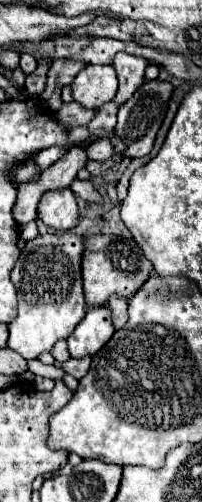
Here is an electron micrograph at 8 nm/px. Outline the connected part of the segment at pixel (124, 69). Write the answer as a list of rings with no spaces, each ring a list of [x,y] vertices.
[[[117,53],[115,61],[113,61],[113,69],[119,79],[119,91],[113,99],[113,103],[117,107],[125,105],[127,99],[143,85],[147,65],[149,63],[143,57],[133,57],[129,53]]]

